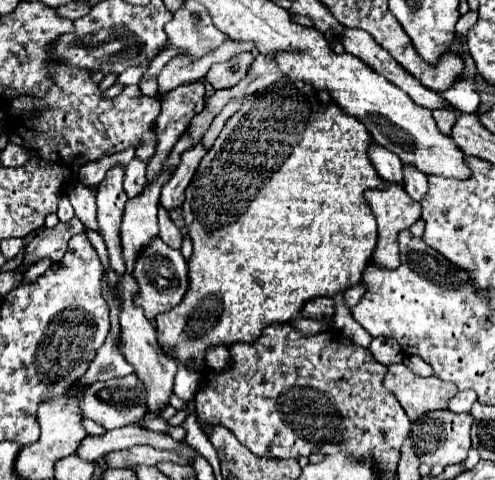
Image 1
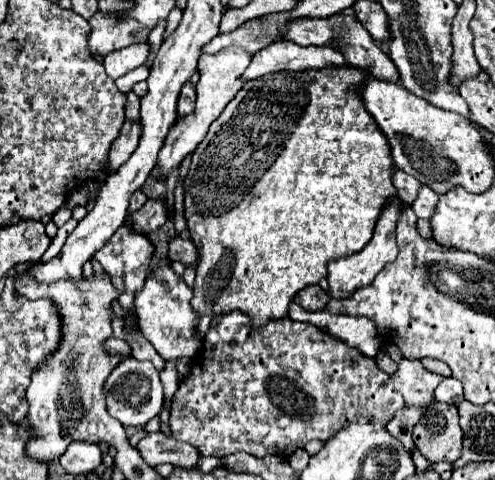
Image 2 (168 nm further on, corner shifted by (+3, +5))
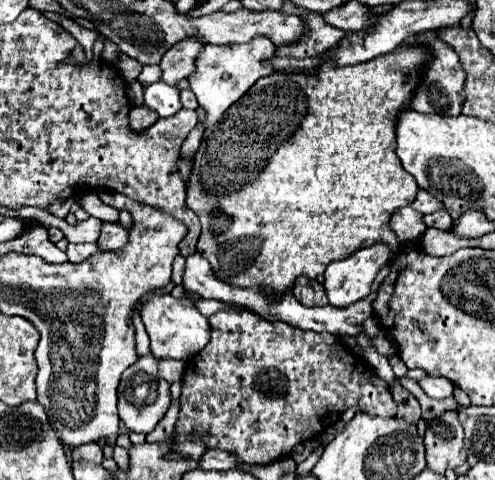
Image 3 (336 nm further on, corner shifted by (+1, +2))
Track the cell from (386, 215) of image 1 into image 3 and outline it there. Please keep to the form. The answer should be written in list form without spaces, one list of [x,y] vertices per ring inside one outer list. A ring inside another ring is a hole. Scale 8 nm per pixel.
[[[377,243],[373,247],[367,247],[367,249],[359,249],[357,253],[353,253],[351,257],[347,259],[341,259],[341,261],[333,261],[327,265],[323,277],[323,287],[325,287],[325,293],[327,293],[327,299],[329,299],[329,305],[333,307],[349,307],[353,305],[355,301],[361,301],[369,295],[371,291],[371,283],[373,279],[377,277],[379,269],[391,261],[391,251],[389,247],[385,247],[383,243]]]

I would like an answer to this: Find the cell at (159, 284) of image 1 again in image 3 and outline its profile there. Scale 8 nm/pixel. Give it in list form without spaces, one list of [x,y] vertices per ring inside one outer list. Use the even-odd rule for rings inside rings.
[[[155,295],[141,309],[141,319],[145,323],[151,353],[155,359],[191,359],[209,343],[209,323],[189,299],[175,299],[171,295]]]

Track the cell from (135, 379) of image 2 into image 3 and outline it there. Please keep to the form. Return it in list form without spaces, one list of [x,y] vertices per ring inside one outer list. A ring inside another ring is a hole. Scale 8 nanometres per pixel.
[[[151,355],[139,357],[139,361],[123,373],[119,383],[119,417],[129,431],[137,433],[151,433],[157,423],[165,417],[171,405],[171,391],[169,383],[157,375],[157,359]]]

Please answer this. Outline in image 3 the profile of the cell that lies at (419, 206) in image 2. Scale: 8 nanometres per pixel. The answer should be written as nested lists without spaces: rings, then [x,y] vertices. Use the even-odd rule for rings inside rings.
[[[437,211],[433,215],[425,215],[425,225],[441,229],[441,231],[449,231],[449,227],[453,227],[453,221],[447,211]]]

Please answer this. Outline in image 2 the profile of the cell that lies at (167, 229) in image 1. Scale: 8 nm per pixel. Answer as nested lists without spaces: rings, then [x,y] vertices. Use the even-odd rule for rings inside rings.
[[[173,236],[169,238],[169,256],[171,260],[181,260],[185,266],[195,266],[197,248],[191,240],[185,240],[183,236]]]

